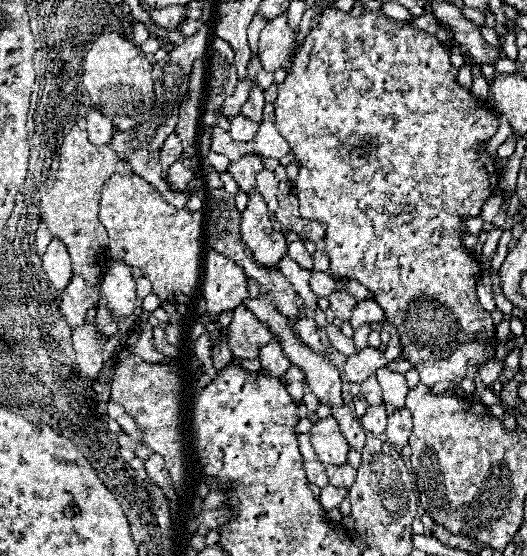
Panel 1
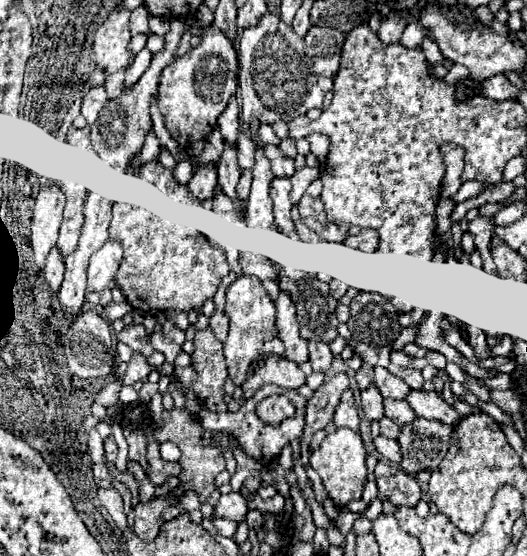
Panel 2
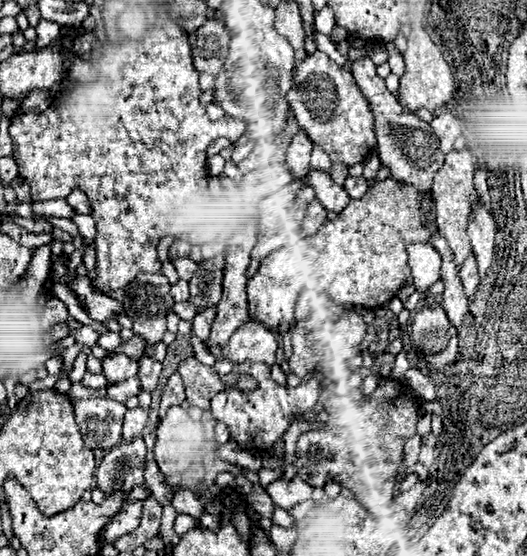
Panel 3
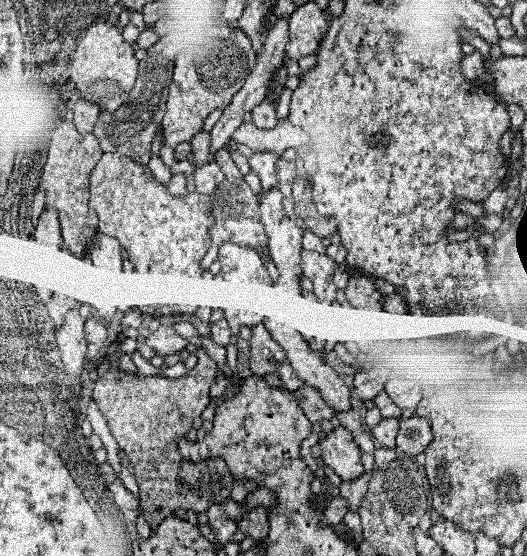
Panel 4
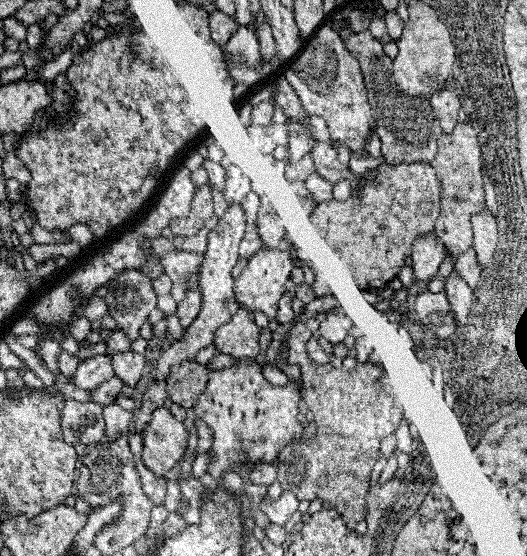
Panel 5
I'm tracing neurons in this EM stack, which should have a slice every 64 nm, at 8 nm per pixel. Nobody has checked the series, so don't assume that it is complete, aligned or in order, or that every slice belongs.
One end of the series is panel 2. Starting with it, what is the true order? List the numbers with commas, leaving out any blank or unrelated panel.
2, 3, 5, 4, 1

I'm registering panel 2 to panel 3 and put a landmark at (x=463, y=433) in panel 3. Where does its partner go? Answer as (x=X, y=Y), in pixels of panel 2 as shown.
(x=61, y=441)

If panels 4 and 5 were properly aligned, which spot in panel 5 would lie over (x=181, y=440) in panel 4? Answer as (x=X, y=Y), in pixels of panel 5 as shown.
(x=325, y=431)

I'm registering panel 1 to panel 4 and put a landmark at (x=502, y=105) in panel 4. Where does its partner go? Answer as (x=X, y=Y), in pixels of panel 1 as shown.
(x=493, y=118)

